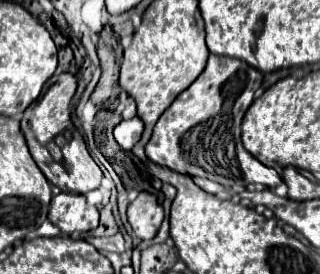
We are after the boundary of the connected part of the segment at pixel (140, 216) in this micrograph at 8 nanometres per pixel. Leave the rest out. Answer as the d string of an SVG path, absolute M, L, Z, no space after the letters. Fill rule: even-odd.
M140 191L138 197L128 205L128 223L140 239L150 239L150 235L156 235L162 221L164 211L160 211L156 197L148 191Z

